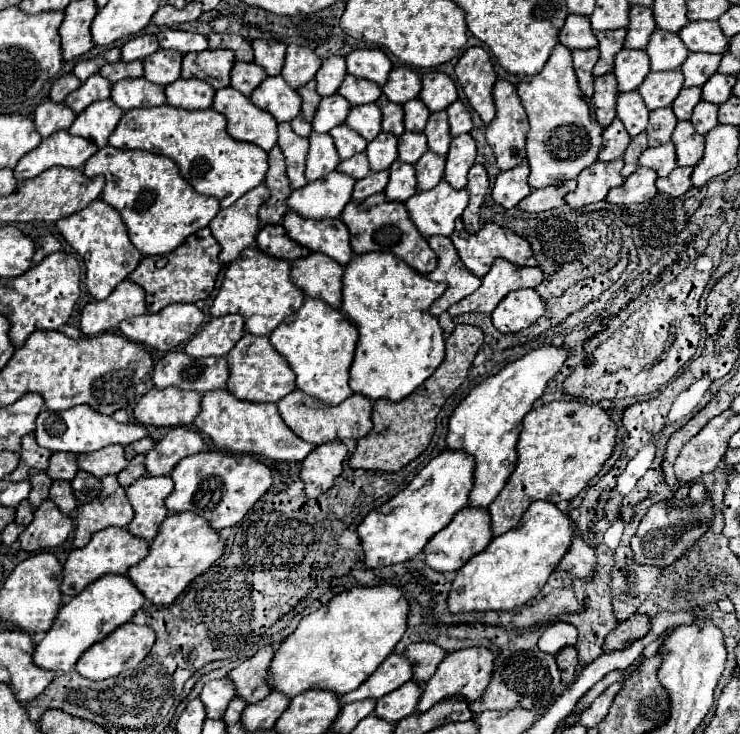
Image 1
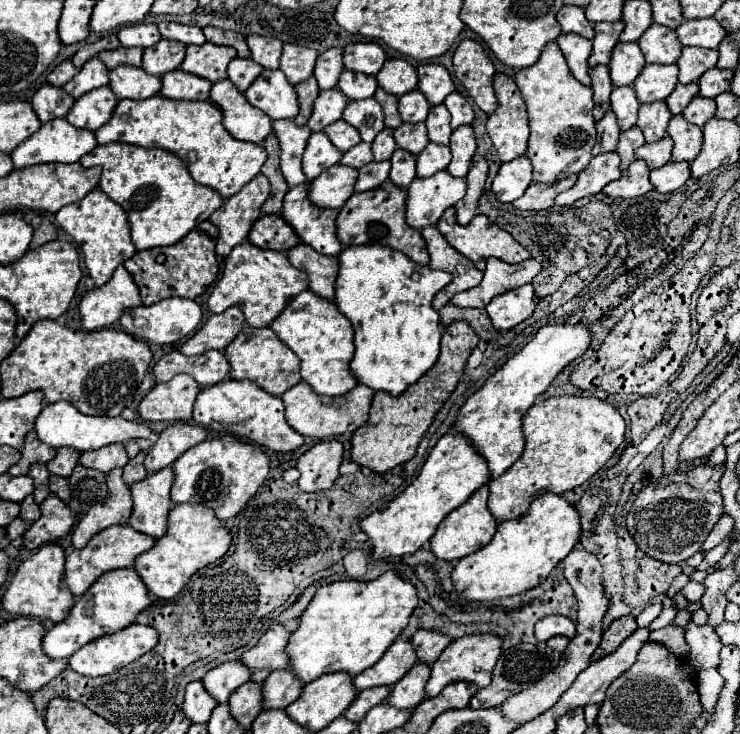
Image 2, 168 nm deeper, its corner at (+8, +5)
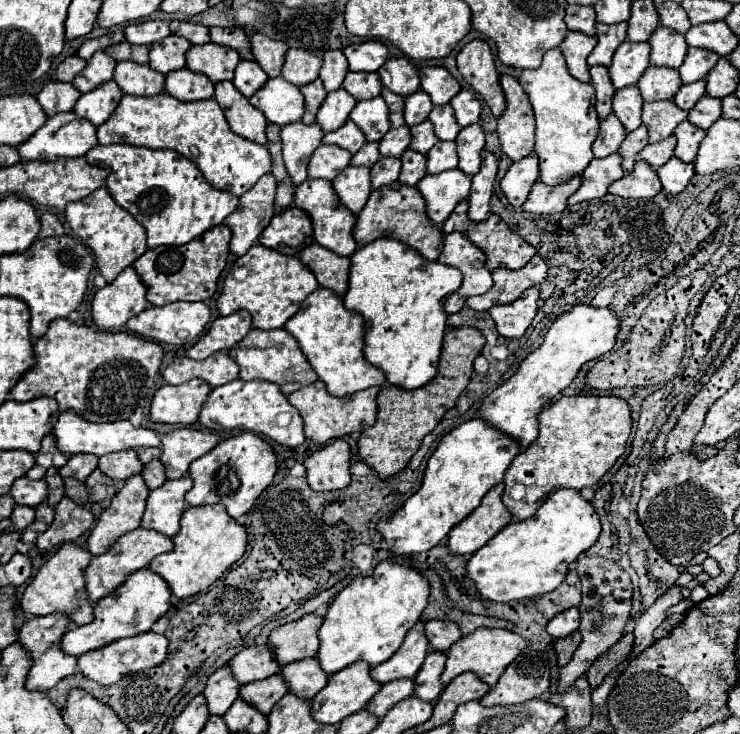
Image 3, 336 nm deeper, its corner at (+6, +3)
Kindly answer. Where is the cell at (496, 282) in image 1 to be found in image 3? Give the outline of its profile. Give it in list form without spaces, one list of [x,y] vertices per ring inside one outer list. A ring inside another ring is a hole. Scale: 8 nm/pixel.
[[[539,254],[531,258],[531,262],[519,270],[497,268],[493,272],[493,288],[481,296],[467,298],[467,306],[473,310],[489,310],[495,304],[511,304],[517,300],[527,288],[541,284],[547,276],[547,264]]]

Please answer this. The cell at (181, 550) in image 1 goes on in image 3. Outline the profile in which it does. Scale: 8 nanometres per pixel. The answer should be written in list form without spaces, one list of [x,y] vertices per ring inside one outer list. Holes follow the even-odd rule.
[[[219,504],[199,506],[185,510],[181,518],[181,530],[173,538],[175,550],[159,554],[149,568],[163,576],[177,598],[189,598],[207,590],[221,574],[231,568],[247,550],[247,530],[233,520],[227,510]]]

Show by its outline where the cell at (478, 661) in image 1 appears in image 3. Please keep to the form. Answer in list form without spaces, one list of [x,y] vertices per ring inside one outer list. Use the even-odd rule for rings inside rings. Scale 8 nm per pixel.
[[[477,628],[475,632],[459,638],[449,650],[447,650],[447,668],[443,672],[443,684],[449,684],[455,676],[463,674],[463,672],[473,672],[477,674],[483,682],[487,682],[489,686],[495,686],[503,674],[503,670],[515,660],[515,656],[519,656],[525,648],[529,646],[529,640],[525,640],[523,636],[509,632],[509,630],[501,630],[501,628]]]

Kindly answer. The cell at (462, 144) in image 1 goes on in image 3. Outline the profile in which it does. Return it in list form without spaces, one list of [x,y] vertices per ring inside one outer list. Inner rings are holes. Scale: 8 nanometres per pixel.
[[[469,124],[457,136],[457,152],[459,152],[459,170],[473,176],[481,168],[481,150],[485,146],[485,134],[479,124]]]

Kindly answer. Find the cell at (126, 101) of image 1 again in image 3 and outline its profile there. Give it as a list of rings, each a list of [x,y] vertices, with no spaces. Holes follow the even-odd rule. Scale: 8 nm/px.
[[[117,62],[115,82],[123,90],[123,94],[133,96],[153,96],[165,90],[165,76],[157,74],[149,64],[137,62]]]

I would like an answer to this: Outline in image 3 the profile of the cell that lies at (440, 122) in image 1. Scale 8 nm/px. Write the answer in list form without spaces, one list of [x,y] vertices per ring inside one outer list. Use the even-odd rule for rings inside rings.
[[[449,104],[435,106],[435,108],[431,110],[431,114],[429,114],[429,120],[433,122],[435,134],[437,134],[439,140],[455,140],[457,134],[459,134],[459,130],[461,130]]]

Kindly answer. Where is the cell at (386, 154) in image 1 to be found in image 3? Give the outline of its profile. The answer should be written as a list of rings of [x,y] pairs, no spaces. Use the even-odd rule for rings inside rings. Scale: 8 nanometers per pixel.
[[[409,126],[389,128],[389,132],[379,142],[379,152],[383,156],[395,156],[395,158],[399,158],[409,148],[409,142],[411,142]]]

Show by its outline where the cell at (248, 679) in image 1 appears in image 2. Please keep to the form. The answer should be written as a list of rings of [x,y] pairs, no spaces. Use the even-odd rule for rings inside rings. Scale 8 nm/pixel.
[[[271,626],[259,644],[247,650],[239,660],[249,668],[251,682],[261,684],[273,670],[287,668],[289,658],[285,654],[285,644],[289,640],[289,630],[285,626]]]

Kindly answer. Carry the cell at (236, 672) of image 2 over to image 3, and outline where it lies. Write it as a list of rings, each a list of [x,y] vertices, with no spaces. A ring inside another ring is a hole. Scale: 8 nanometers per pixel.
[[[259,644],[241,650],[233,660],[229,660],[235,678],[243,684],[265,680],[281,672],[281,666],[275,662],[273,650],[269,644]]]

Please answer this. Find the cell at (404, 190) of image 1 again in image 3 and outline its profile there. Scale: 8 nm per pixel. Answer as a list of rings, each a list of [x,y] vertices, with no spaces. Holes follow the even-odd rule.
[[[407,150],[403,156],[401,156],[401,176],[399,176],[399,182],[401,184],[407,184],[407,186],[415,186],[425,174],[427,174],[427,160],[425,160],[425,154],[421,152],[415,152],[415,150]]]

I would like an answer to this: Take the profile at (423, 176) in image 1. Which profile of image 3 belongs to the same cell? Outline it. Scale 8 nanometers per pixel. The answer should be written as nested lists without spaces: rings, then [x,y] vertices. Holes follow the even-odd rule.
[[[437,142],[427,154],[427,172],[439,174],[443,170],[457,168],[457,150],[455,142]]]

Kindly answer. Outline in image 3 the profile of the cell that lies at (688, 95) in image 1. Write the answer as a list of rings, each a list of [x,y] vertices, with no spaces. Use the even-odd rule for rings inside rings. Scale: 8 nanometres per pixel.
[[[697,80],[697,82],[693,82],[693,84],[681,86],[679,92],[675,94],[673,102],[675,102],[679,108],[683,108],[683,110],[691,110],[701,96],[705,96],[705,80]]]

